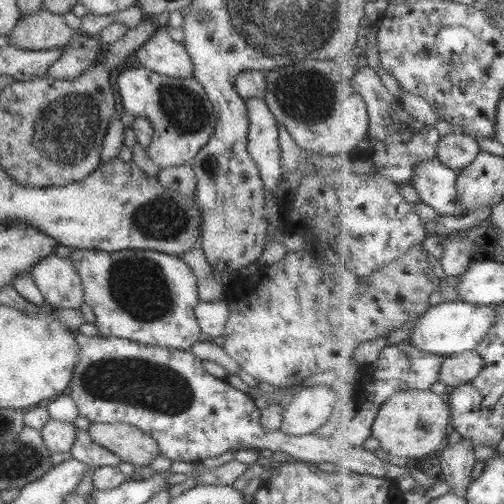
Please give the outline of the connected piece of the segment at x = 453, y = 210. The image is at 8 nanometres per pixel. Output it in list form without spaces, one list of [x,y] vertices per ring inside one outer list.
[[[429,159],[417,164],[412,186],[423,203],[428,204],[439,215],[465,215],[463,202],[458,192],[459,171],[446,163]]]

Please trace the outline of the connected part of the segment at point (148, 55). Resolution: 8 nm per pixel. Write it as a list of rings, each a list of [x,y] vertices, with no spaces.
[[[159,28],[153,36],[135,50],[139,65],[156,74],[170,78],[192,77],[193,66],[181,43],[173,42],[165,28]]]

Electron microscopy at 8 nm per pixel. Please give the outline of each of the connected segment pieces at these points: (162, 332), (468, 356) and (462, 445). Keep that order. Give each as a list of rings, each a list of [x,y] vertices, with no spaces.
[[[75,249],[70,251],[68,258],[79,272],[83,302],[93,310],[97,335],[185,351],[189,351],[190,346],[200,338],[201,331],[194,316],[194,306],[200,301],[197,299],[197,278],[179,257],[154,250]]]
[[[475,348],[465,353],[447,357],[442,366],[441,383],[457,388],[473,382],[485,366],[485,360]]]
[[[462,438],[458,443],[447,444],[439,457],[442,468],[440,479],[449,483],[449,492],[457,493],[459,497],[466,497],[469,485],[475,481],[473,471],[479,461],[475,448],[471,439]]]

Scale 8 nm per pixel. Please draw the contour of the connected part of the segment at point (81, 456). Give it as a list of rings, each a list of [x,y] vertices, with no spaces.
[[[75,428],[75,440],[69,454],[75,460],[83,462],[83,464],[89,466],[91,469],[98,466],[117,467],[117,464],[121,462],[121,459],[117,455],[95,444],[85,429],[79,428]]]

